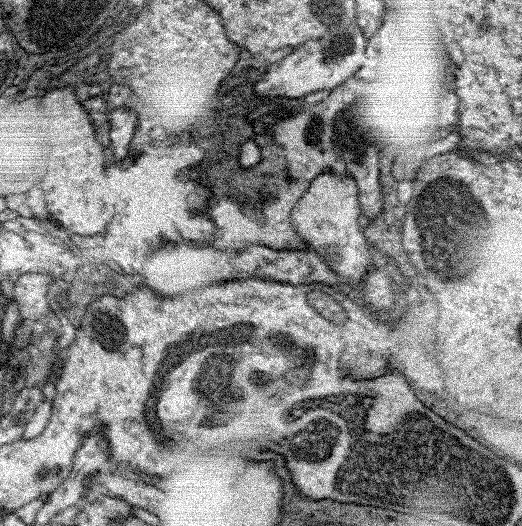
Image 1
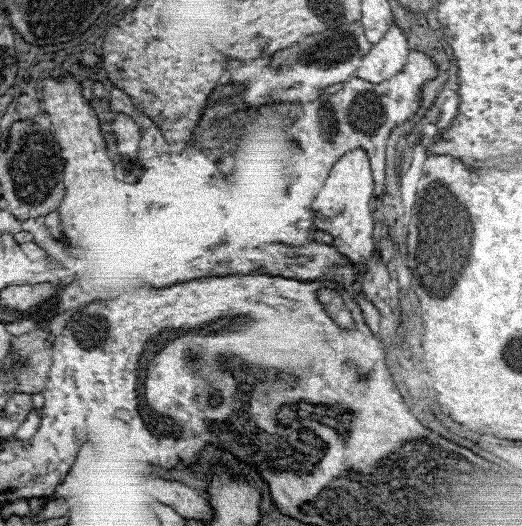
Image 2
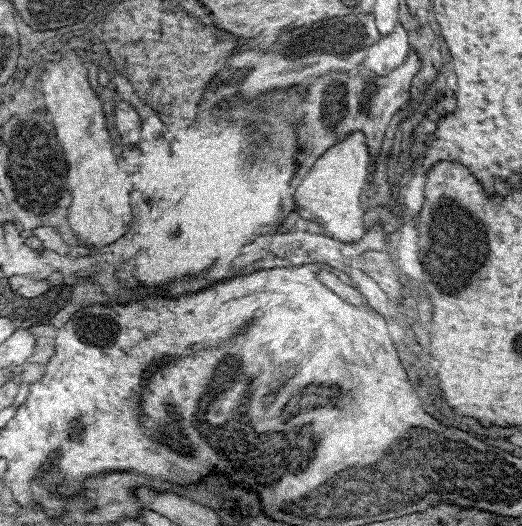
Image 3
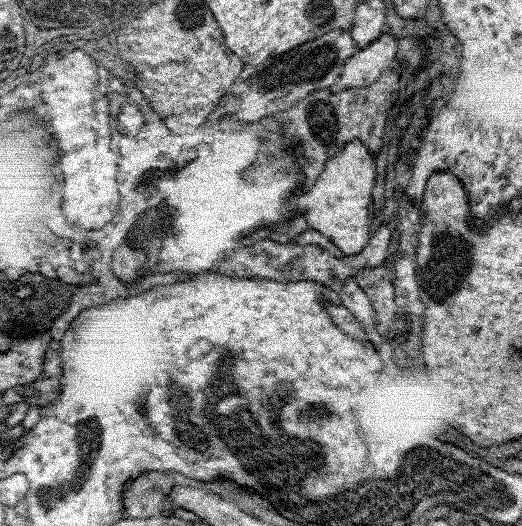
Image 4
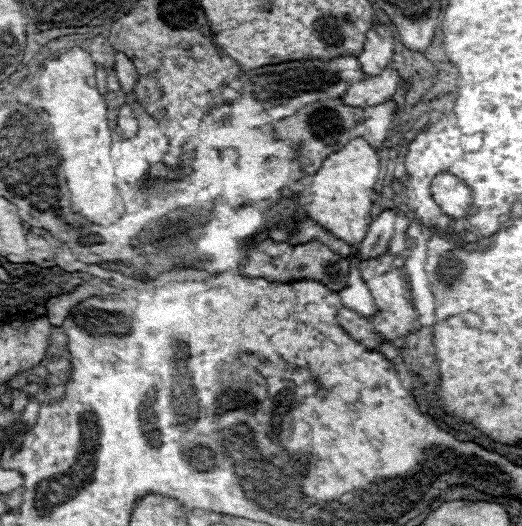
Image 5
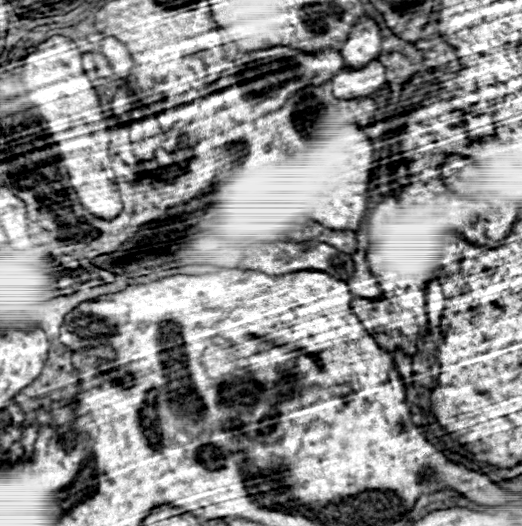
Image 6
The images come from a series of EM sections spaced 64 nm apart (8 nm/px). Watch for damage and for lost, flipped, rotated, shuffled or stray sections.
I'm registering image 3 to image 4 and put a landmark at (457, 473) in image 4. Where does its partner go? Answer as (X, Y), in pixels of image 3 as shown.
(463, 462)

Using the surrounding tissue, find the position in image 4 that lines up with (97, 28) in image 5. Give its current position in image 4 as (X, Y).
(103, 27)

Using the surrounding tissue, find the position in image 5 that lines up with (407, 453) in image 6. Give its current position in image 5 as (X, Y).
(416, 444)

